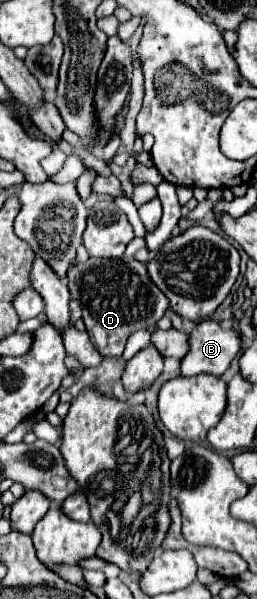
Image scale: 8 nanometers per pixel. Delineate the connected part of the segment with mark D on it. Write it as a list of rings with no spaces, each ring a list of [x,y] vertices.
[[[91,257],[83,265],[73,265],[69,269],[69,289],[71,299],[79,299],[83,303],[83,321],[91,343],[103,357],[121,357],[127,337],[139,329],[139,325],[155,325],[169,307],[169,299],[155,287],[155,283],[147,275],[147,267],[135,259],[95,259]]]

